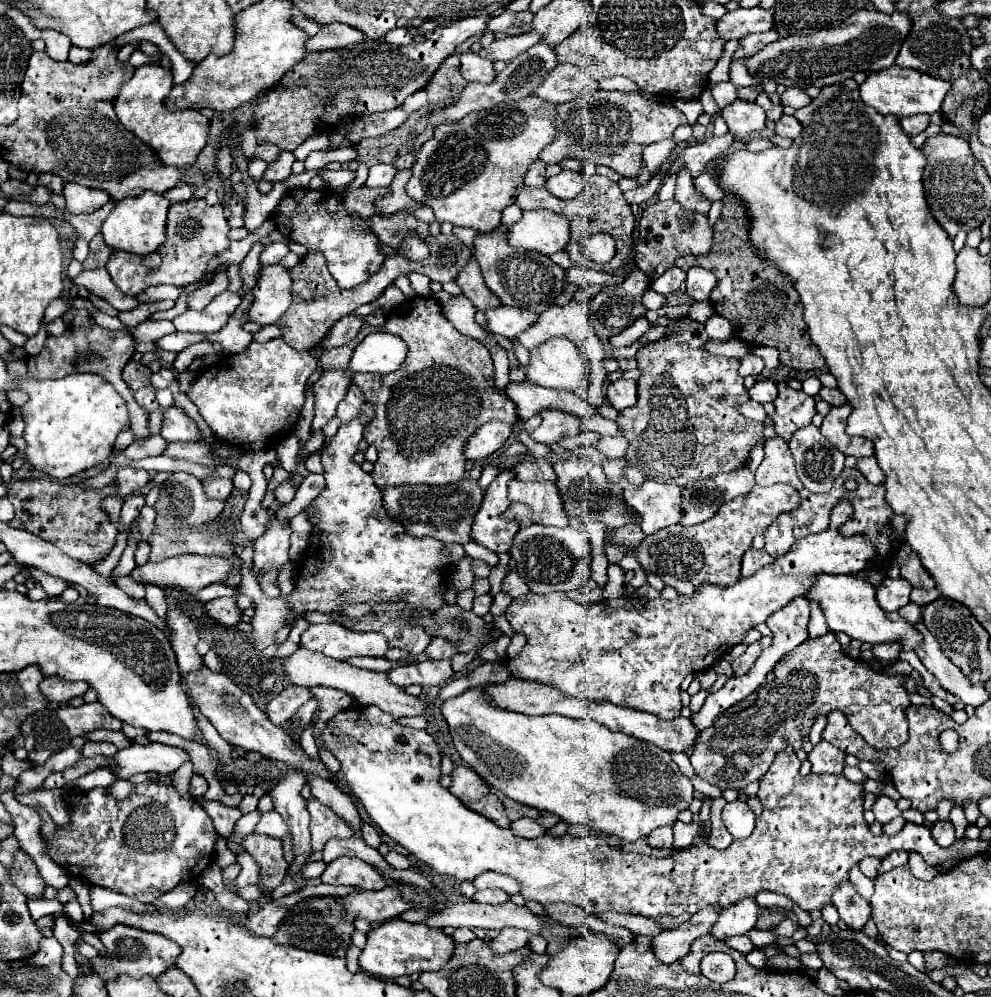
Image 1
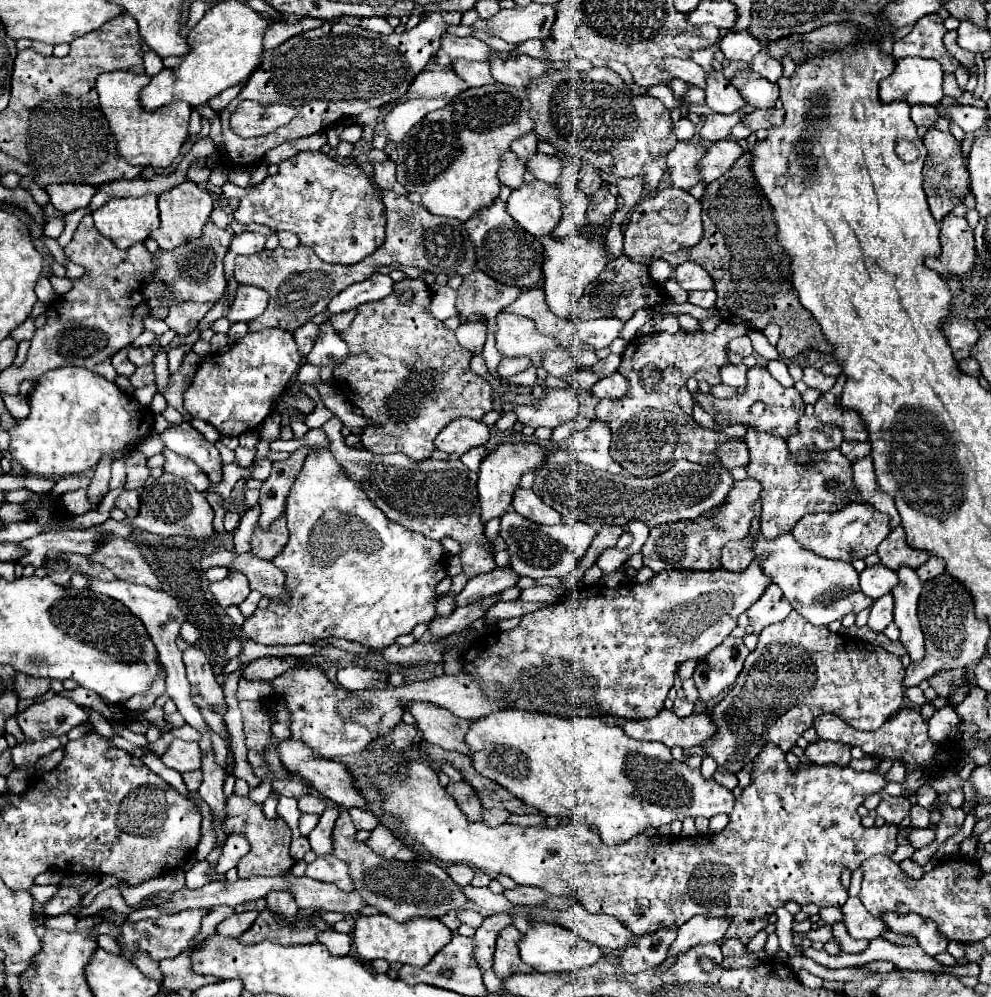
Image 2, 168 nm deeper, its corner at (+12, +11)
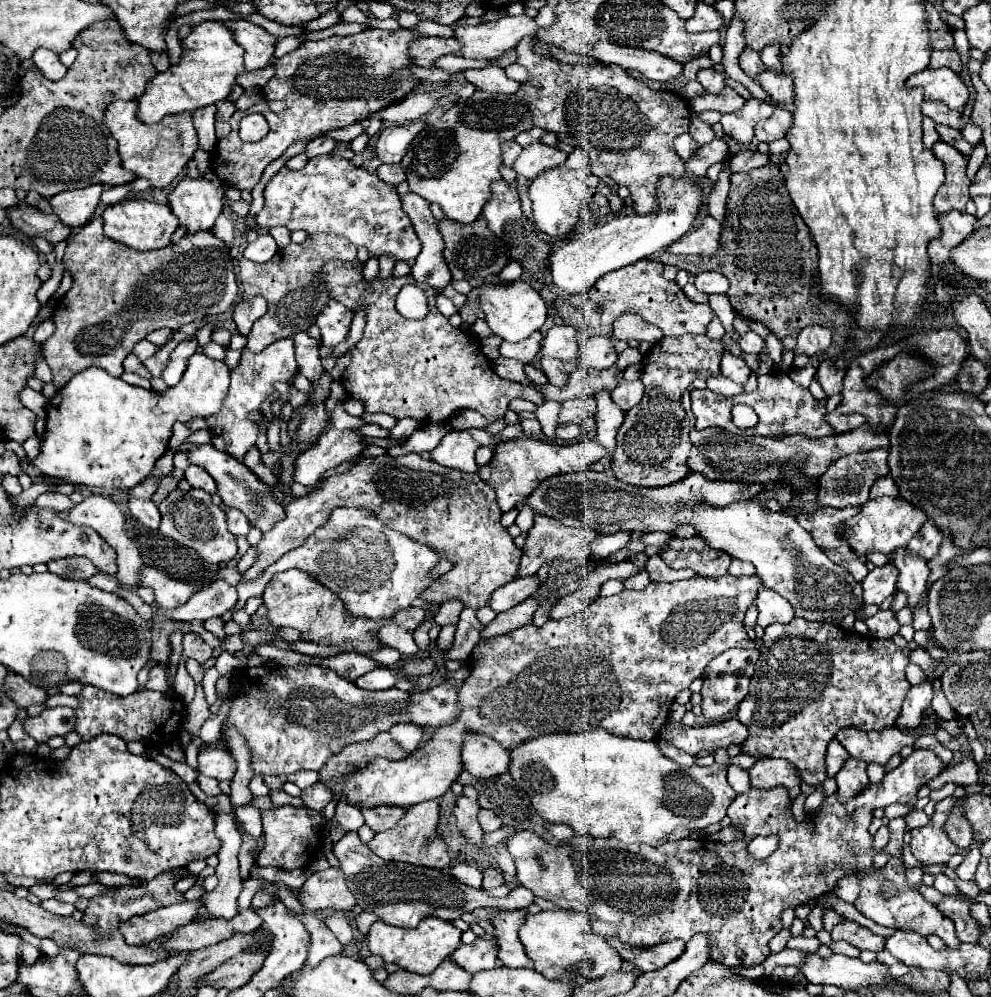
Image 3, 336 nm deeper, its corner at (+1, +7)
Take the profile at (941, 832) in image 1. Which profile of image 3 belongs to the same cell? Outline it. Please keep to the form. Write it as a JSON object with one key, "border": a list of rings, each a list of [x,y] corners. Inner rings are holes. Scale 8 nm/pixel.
{"border":[[[912,810],[910,814],[906,814],[906,816],[904,816],[904,822],[906,822],[906,826],[908,826],[908,828],[920,828],[920,826],[928,824],[928,822],[930,822],[930,818],[926,816],[926,812],[924,812],[924,810]]]}

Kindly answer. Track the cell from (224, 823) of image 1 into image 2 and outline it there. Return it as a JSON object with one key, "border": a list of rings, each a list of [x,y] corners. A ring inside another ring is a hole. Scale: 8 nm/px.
{"border":[[[229,796],[225,802],[225,818],[221,820],[221,828],[223,832],[229,834],[241,834],[249,840],[251,850],[247,856],[243,856],[237,864],[239,870],[239,878],[251,878],[251,876],[279,876],[279,872],[283,872],[283,868],[291,868],[291,864],[295,864],[295,860],[289,856],[289,842],[291,842],[291,832],[289,826],[285,824],[283,818],[273,818],[267,820],[261,804],[253,804],[249,802],[247,796]]]}

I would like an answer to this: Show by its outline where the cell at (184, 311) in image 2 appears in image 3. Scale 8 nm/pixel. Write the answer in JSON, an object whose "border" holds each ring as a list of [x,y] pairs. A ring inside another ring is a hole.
{"border":[[[192,338],[192,340],[180,342],[180,344],[174,348],[174,352],[170,354],[170,362],[168,362],[168,366],[164,368],[164,372],[162,372],[162,380],[164,380],[168,386],[176,386],[176,384],[180,382],[180,378],[182,378],[182,374],[184,374],[184,370],[186,370],[188,358],[194,354],[196,346],[198,346],[198,342]]]}

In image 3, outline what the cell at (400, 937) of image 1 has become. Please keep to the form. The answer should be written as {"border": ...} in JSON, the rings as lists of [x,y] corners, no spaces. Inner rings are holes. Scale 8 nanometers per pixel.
{"border":[[[434,916],[420,920],[416,928],[396,928],[378,920],[370,928],[368,948],[372,954],[382,956],[384,962],[394,962],[400,968],[416,972],[416,974],[430,974],[460,946],[460,934],[462,932],[454,928],[450,922],[444,922]]]}

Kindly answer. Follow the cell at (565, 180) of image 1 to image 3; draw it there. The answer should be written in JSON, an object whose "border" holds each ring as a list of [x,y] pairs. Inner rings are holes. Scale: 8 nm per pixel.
{"border":[[[534,142],[526,148],[522,148],[520,156],[514,162],[514,170],[518,176],[524,176],[528,180],[534,180],[540,172],[550,170],[558,164],[566,162],[566,152],[562,152],[560,148],[554,146],[546,146],[542,142]]]}

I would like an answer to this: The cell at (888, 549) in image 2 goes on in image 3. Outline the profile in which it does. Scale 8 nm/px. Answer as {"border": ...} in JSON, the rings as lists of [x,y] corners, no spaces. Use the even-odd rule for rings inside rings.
{"border":[[[926,520],[926,524],[908,542],[908,550],[914,552],[914,554],[924,556],[926,560],[930,560],[938,554],[938,544],[942,542],[942,536],[944,536],[942,530],[932,520]]]}

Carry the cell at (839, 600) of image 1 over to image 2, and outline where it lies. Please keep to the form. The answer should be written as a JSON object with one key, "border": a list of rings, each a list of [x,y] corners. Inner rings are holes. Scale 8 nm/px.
{"border":[[[789,532],[775,540],[763,540],[757,536],[753,540],[753,552],[755,558],[765,556],[765,560],[761,562],[763,572],[783,590],[793,610],[797,610],[815,626],[827,626],[833,620],[843,620],[843,616],[847,616],[849,612],[859,614],[861,610],[869,610],[875,602],[859,590],[859,574],[849,562],[815,556],[811,550],[801,548]]]}

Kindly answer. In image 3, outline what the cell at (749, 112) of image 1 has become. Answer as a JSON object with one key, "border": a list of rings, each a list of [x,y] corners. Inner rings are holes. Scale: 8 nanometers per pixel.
{"border":[[[702,68],[698,70],[698,82],[706,88],[706,92],[712,92],[712,94],[720,94],[726,84],[724,84],[724,74],[718,74],[714,68]]]}

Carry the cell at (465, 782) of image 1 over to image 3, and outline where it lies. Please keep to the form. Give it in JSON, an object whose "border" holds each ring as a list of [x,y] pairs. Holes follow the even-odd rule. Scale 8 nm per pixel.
{"border":[[[460,796],[456,806],[454,806],[454,816],[456,816],[458,830],[470,844],[480,844],[482,836],[484,836],[478,820],[476,820],[478,810],[480,810],[478,802],[474,802],[474,800],[466,798],[466,796]]]}

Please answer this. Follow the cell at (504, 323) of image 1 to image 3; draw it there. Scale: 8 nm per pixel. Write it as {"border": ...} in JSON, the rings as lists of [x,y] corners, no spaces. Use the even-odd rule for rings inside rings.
{"border":[[[568,324],[552,326],[543,339],[541,352],[548,358],[560,362],[572,362],[578,357],[578,338],[576,328]]]}

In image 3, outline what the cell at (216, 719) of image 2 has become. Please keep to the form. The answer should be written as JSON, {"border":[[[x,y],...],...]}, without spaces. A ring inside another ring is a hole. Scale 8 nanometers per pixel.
{"border":[[[215,667],[208,669],[204,675],[202,685],[208,704],[213,704],[217,699],[217,690],[215,685],[219,677],[220,674]]]}

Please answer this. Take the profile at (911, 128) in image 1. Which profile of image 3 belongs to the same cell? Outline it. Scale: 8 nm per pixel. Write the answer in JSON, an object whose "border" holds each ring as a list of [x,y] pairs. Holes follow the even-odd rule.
{"border":[[[938,124],[938,126],[936,126],[936,130],[938,130],[938,134],[940,134],[940,140],[942,140],[942,142],[946,142],[946,144],[954,146],[958,152],[962,152],[966,158],[970,158],[970,154],[972,154],[972,150],[974,150],[974,146],[972,146],[970,142],[966,142],[966,140],[964,140],[964,136],[962,136],[962,132],[960,132],[960,130],[954,130],[954,128],[950,128],[950,126],[942,126],[942,124]]]}

